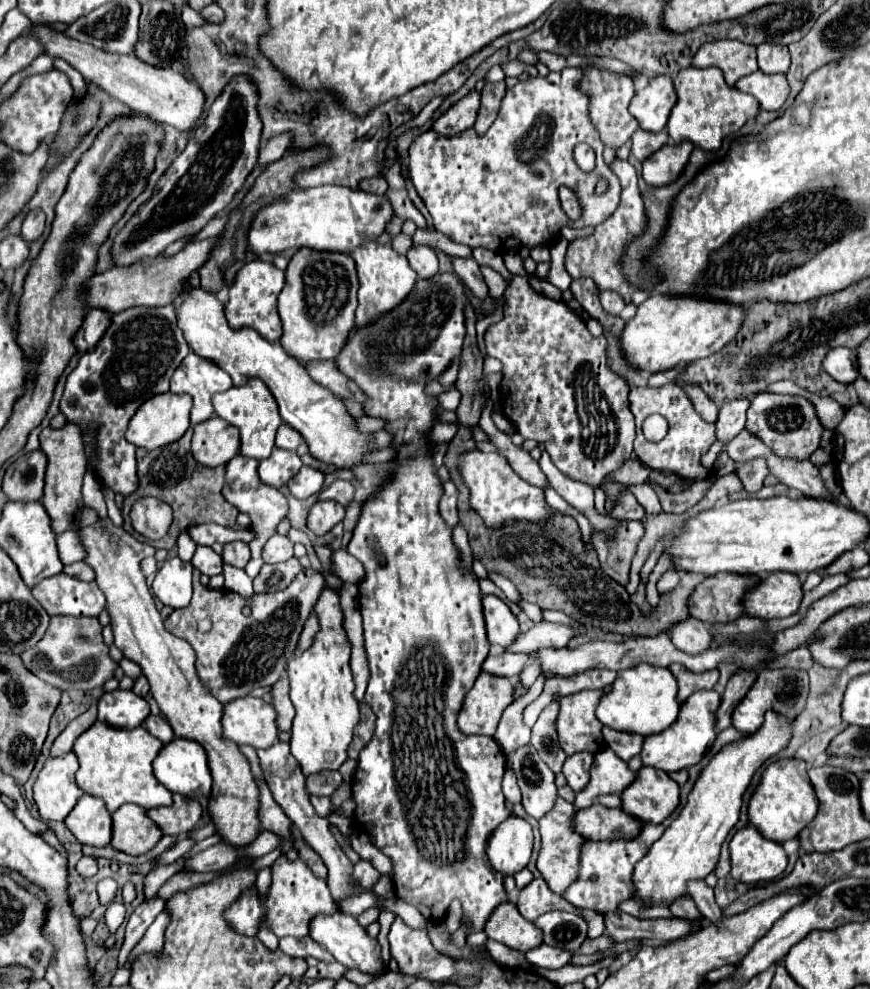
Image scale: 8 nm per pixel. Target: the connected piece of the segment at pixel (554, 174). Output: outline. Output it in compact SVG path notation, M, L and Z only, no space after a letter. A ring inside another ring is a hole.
M570 67L558 73L548 73L546 77L538 75L526 81L518 81L512 89L506 91L500 113L484 135L478 135L474 127L452 137L444 137L428 129L414 139L410 147L408 173L418 195L422 197L424 205L432 215L436 231L472 249L486 247L502 255L506 253L506 249L514 249L518 245L528 245L530 249L540 243L552 245L558 241L560 231L564 227L598 225L614 213L614 209L620 203L620 181L602 159L604 145L588 115L588 95L580 91L582 77L584 77L582 69ZM578 143L590 145L596 153L596 167L592 173L584 173L574 163L574 147ZM600 177L608 179L608 191L604 195L594 193L594 187ZM560 185L566 185L572 191L576 191L576 197L582 207L582 217L576 223L568 221L568 217L560 209L558 201Z

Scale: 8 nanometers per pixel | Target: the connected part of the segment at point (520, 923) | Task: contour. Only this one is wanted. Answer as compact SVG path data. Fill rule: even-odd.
M510 901L498 905L498 909L488 917L484 931L490 939L496 939L520 953L526 953L542 943L542 931L534 923L526 921Z

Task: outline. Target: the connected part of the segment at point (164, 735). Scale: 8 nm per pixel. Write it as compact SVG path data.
M150 715L150 717L146 719L146 729L148 729L156 739L160 739L164 745L174 739L174 731L172 731L172 727L168 725L168 721L166 721L164 717Z

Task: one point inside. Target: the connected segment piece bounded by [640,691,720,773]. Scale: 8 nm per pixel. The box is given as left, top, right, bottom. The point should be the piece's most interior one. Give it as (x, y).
(690, 738)

